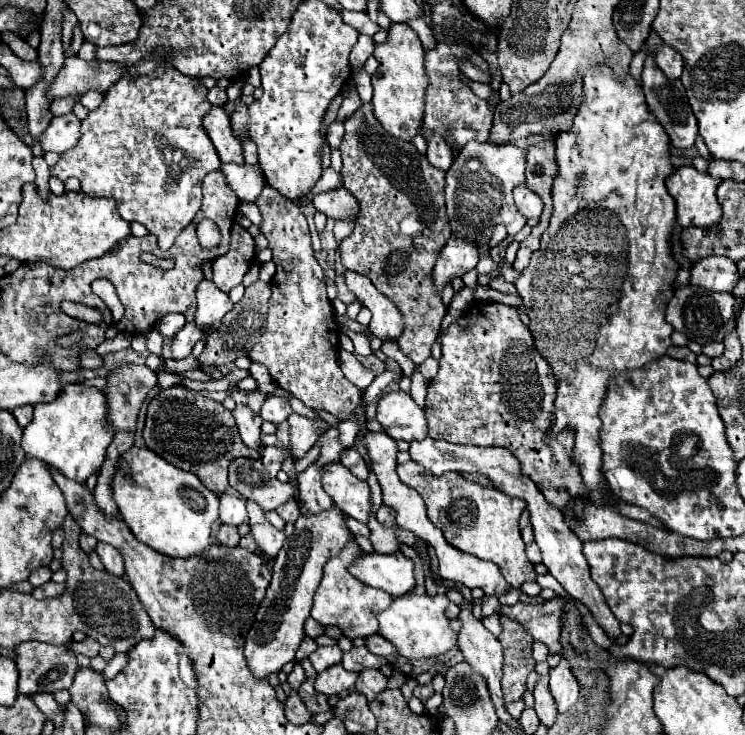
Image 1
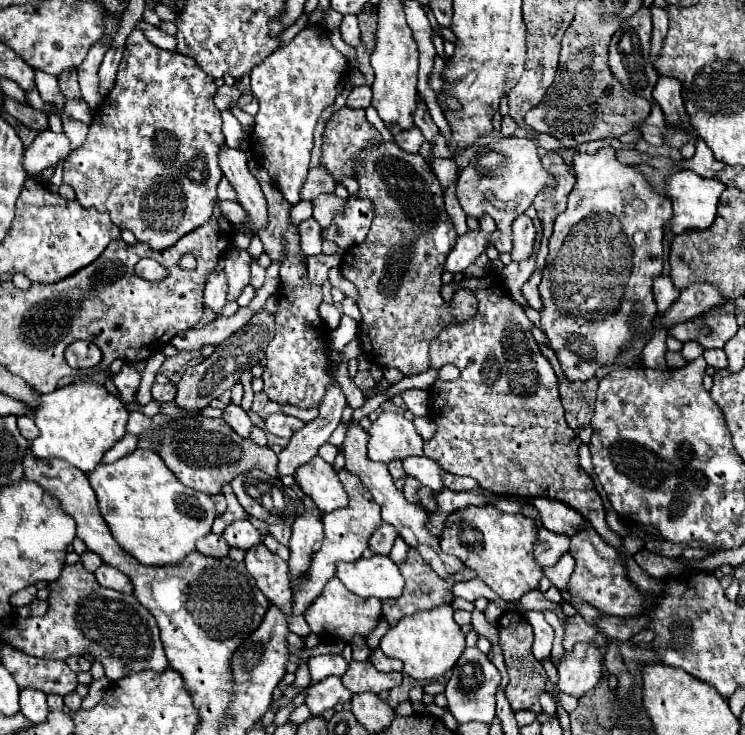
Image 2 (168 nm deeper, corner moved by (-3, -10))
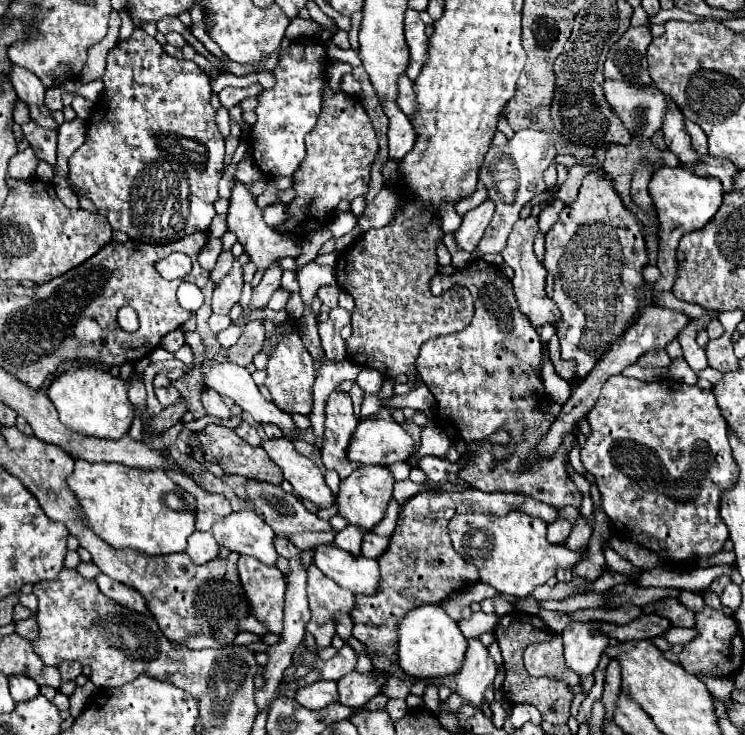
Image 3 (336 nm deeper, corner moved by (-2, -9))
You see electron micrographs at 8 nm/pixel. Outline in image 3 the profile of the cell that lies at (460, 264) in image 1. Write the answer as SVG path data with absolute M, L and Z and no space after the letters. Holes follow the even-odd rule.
M487 199L483 201L479 207L471 209L465 217L463 217L463 223L461 227L455 231L455 241L457 241L457 247L467 251L467 253L473 253L479 245L479 239L483 237L485 229L489 227L491 223L491 217L493 217L493 211L495 211L495 205Z

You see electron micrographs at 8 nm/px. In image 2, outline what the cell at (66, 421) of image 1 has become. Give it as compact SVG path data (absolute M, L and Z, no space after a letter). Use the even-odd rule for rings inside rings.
M72 382L72 384L68 384L68 386L64 386L64 388L58 388L58 390L54 390L54 392L50 392L50 394L41 394L34 390L36 394L38 394L39 400L42 400L42 404L40 404L40 408L36 410L36 414L34 414L34 422L36 422L36 426L40 428L40 436L30 444L30 450L38 456L38 458L62 458L62 460L66 460L66 462L70 462L72 466L76 466L76 468L80 468L82 472L92 472L98 464L100 464L100 460L102 460L102 456L104 456L104 452L106 450L110 450L124 434L126 434L126 422L128 422L128 410L126 410L126 406L124 406L124 402L118 398L118 396L114 396L114 394L110 394L102 384L96 384L96 382Z

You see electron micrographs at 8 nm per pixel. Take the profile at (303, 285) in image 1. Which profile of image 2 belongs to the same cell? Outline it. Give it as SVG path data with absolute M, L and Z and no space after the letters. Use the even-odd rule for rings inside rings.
M256 160L248 162L248 168L256 180L260 182L260 188L268 200L268 218L270 224L266 228L262 228L258 232L262 244L264 244L264 252L272 258L272 260L280 260L280 280L282 280L282 296L278 300L278 312L276 312L276 334L270 340L268 348L266 348L266 366L264 366L264 392L268 394L268 398L276 404L292 404L298 408L316 408L324 396L324 388L328 384L328 326L322 322L320 314L318 314L318 306L322 304L322 288L320 286L312 286L308 280L308 272L306 272L306 264L302 264L304 260L300 258L300 248L298 248L298 228L290 224L288 216L290 216L290 202L284 200L284 196L272 186L268 172L258 164Z

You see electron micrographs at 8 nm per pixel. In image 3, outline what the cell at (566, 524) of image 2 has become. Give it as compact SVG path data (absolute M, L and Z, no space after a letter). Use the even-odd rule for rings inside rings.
M465 489L463 493L437 493L423 491L411 497L403 515L399 515L397 529L391 537L389 549L379 557L381 565L381 591L377 595L359 595L355 597L355 609L351 619L355 623L353 637L359 639L371 655L385 655L391 663L399 663L397 657L397 625L401 617L413 607L425 603L441 603L447 595L461 591L475 581L479 581L477 569L469 565L449 543L447 523L457 513L491 513L507 515L509 511L521 511L531 517L539 517L545 523L555 523L559 519L559 509L537 499L515 495L515 493L483 493L475 489Z

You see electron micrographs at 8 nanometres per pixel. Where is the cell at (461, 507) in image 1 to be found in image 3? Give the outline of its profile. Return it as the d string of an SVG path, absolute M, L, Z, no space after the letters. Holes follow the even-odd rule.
M509 511L503 517L487 513L455 515L449 521L449 537L453 549L479 571L479 581L491 585L499 593L513 597L527 597L539 585L555 575L557 567L573 567L583 557L569 551L565 545L553 545L545 539L547 523L523 515L521 511Z

